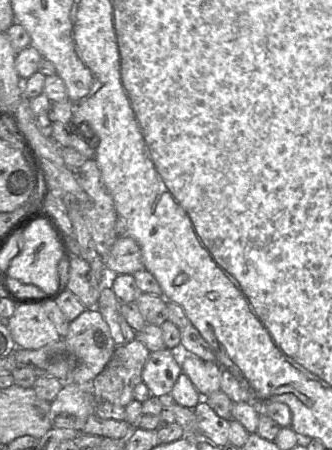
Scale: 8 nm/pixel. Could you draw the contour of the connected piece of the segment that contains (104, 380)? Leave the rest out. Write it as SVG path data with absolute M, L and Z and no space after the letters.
M137 338L116 346L106 367L90 383L98 400L126 407L134 400L134 389L142 380L150 351Z

